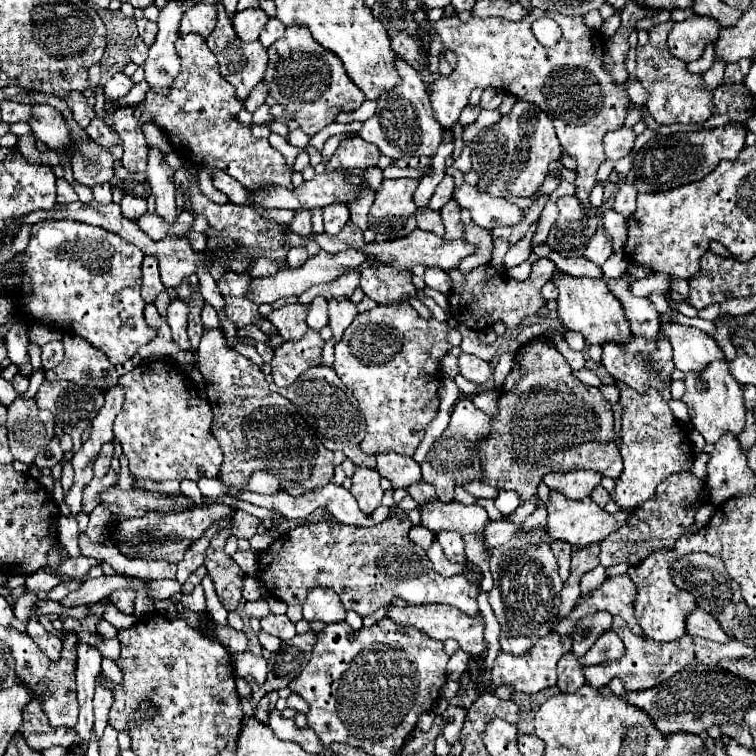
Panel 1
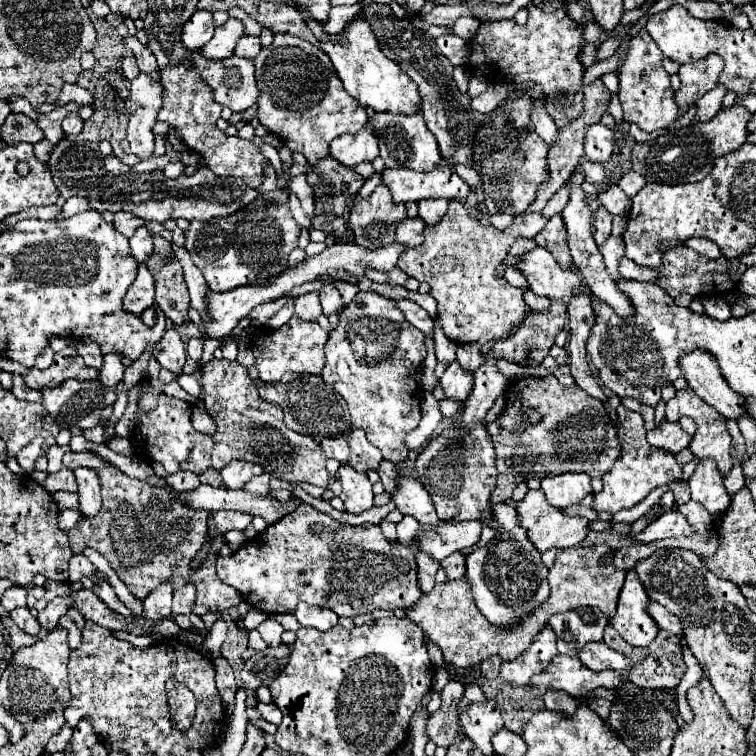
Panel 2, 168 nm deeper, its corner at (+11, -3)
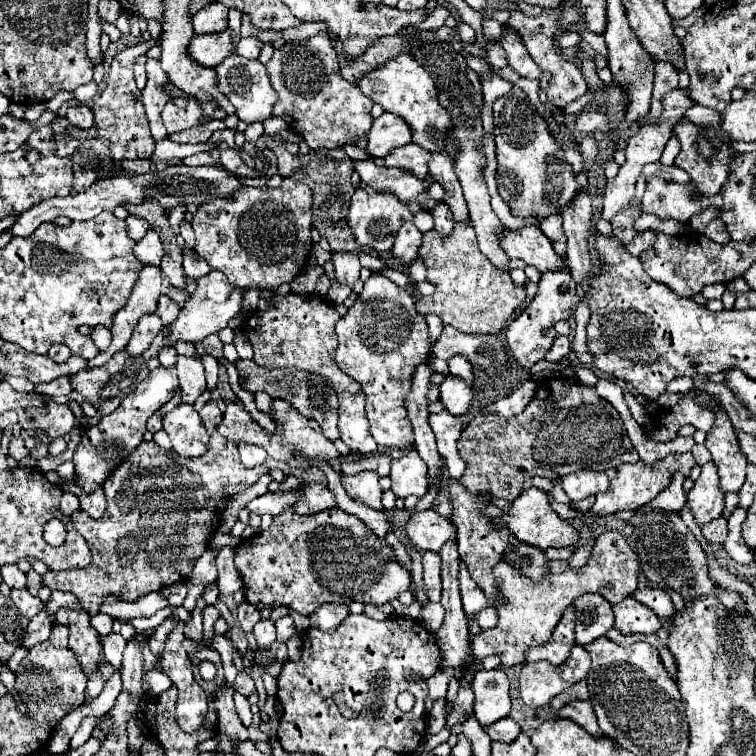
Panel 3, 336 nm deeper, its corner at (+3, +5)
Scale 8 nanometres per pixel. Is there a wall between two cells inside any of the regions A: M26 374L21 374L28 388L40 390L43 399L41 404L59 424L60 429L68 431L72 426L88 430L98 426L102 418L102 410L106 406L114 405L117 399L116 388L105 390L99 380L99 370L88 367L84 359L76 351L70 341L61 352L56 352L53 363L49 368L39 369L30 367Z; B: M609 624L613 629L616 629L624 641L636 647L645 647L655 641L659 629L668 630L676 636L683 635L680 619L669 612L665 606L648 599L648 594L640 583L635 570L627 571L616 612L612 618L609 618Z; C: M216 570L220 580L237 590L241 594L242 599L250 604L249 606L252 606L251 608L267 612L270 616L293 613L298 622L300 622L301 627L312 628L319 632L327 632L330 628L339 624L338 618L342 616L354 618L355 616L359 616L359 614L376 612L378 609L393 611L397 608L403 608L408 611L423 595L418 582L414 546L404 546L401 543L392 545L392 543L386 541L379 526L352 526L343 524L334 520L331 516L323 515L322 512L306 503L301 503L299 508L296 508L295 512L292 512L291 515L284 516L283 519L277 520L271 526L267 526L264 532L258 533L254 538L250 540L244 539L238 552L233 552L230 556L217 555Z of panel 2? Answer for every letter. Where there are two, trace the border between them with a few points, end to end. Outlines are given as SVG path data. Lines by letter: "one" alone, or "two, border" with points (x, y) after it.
A: two, border (98, 379), (80, 380), (68, 378), (55, 386), (44, 387), (41, 391)
B: two, border (651, 601), (645, 610), (659, 628)
C: two, border (293, 613), (296, 605), (302, 601), (328, 607), (339, 616)

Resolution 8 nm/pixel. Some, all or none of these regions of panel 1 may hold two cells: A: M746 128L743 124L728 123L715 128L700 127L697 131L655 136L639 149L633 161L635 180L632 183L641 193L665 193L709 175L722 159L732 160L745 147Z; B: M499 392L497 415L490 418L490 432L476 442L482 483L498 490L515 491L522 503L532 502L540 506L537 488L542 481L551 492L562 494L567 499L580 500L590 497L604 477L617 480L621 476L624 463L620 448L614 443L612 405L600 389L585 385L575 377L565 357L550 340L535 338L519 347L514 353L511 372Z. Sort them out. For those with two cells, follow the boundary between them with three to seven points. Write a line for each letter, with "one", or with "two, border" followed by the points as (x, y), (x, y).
A: one
B: two, border (604, 476), (601, 472), (591, 468), (574, 468), (566, 471), (549, 471), (542, 480)

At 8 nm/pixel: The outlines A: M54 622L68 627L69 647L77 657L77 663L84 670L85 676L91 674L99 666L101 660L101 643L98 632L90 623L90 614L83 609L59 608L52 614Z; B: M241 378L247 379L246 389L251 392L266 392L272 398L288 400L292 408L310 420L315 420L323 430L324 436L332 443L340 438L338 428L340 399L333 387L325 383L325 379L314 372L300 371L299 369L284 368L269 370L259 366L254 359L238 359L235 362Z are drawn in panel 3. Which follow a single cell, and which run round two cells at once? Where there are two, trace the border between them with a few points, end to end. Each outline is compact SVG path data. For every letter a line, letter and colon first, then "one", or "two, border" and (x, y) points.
A: one
B: one

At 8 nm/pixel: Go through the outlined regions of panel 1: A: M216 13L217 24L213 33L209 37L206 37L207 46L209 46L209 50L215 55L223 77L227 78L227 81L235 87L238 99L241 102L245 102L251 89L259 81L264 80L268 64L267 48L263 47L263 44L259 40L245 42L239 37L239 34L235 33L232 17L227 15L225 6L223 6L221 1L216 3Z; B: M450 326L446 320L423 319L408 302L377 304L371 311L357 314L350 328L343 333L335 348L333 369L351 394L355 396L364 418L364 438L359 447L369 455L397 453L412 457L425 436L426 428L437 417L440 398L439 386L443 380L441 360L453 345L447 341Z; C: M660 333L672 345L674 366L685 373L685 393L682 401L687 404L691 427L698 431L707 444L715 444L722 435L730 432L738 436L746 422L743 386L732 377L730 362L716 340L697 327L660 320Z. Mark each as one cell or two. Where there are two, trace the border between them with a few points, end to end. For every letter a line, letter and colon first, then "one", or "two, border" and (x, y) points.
A: one
B: one
C: two, border (723, 358), (712, 360), (697, 372), (688, 371), (685, 373)

